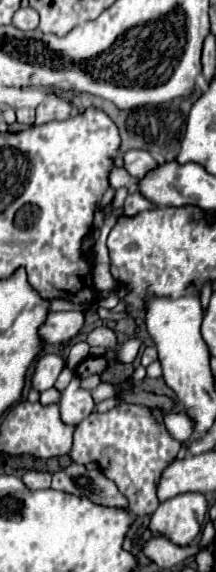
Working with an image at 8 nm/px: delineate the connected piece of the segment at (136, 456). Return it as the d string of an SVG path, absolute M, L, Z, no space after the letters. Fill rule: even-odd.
M118 402L112 410L104 414L92 412L78 424L70 456L76 464L96 462L100 470L112 482L116 482L118 490L128 498L130 512L136 516L146 516L154 514L158 508L156 478L160 478L162 470L177 457L178 450L180 444L166 432L164 426L154 422L148 408Z

